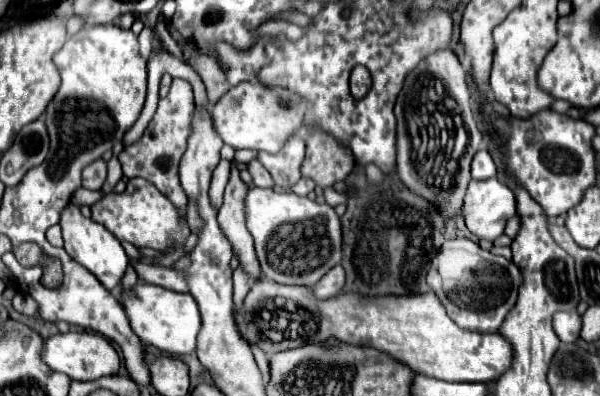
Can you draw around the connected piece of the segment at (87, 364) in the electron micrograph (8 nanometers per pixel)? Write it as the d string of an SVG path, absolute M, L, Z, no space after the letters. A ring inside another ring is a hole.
M67 332L67 334L57 334L45 340L45 362L57 370L67 374L71 380L97 380L103 376L115 376L121 366L121 358L113 344L105 340L101 334L91 334L91 332Z

